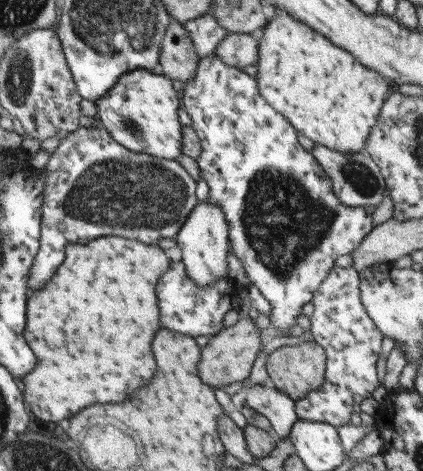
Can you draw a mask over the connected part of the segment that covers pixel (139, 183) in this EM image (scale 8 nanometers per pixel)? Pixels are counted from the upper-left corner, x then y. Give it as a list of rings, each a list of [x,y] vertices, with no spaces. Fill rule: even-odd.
[[[99,125],[79,127],[59,142],[46,162],[41,201],[39,247],[26,272],[27,294],[46,286],[64,260],[66,244],[86,244],[102,236],[118,236],[144,244],[156,245],[160,238],[172,238],[186,216],[197,206],[195,180],[176,161],[158,159],[143,152],[132,152],[117,144]]]

